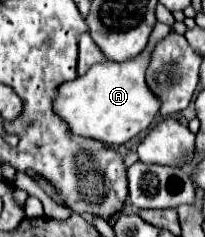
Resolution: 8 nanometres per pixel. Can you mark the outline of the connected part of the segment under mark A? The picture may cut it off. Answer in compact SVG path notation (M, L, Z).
M158 21L150 35L148 47L144 49L146 53L142 53L140 57L132 61L124 61L124 63L114 63L114 61L96 63L88 69L86 75L60 85L56 99L52 103L54 113L68 125L68 129L74 135L96 139L110 147L118 147L130 141L132 137L136 137L138 133L146 131L160 109L160 101L144 85L144 73L148 67L152 45L156 45L158 39L164 39L168 31L170 31L170 25Z

